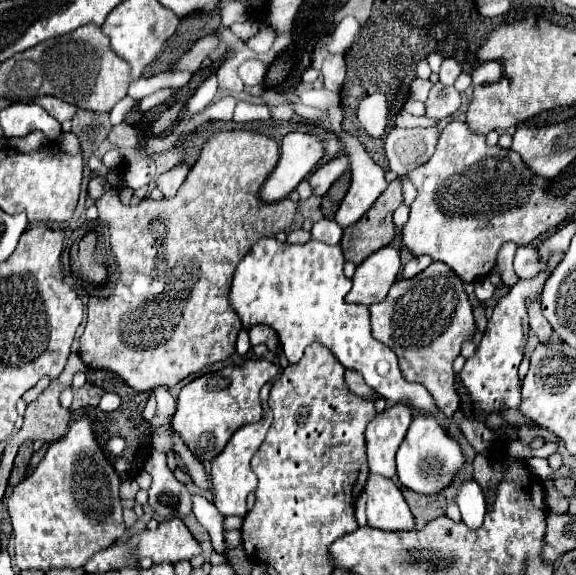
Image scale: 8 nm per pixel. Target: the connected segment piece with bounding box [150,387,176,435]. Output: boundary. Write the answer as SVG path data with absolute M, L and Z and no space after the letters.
M158 387L158 389L154 389L154 393L156 393L156 399L158 399L158 407L156 407L156 415L150 423L152 435L156 435L164 425L168 425L174 411L176 411L176 399L168 393L166 387Z

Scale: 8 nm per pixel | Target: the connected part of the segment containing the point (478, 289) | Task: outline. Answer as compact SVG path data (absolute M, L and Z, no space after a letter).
M484 278L482 281L476 281L474 286L474 293L481 302L485 302L492 298L492 288L494 286L490 283L488 278Z

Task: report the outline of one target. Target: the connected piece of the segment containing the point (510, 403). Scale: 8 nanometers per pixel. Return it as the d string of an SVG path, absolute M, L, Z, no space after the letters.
M538 275L538 279L518 281L506 297L502 297L494 313L488 321L486 333L476 347L476 353L466 359L460 379L472 399L472 413L474 417L500 413L510 407L520 407L520 379L518 379L518 365L524 357L524 349L528 343L528 315L526 315L526 297L540 297L546 275Z

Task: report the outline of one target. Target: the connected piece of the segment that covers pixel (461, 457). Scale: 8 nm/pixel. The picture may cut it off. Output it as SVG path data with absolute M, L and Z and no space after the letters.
M418 415L412 419L408 433L396 455L398 463L398 481L400 485L420 493L420 495L436 495L446 489L454 475L466 467L466 455L456 437L452 437L432 415Z

